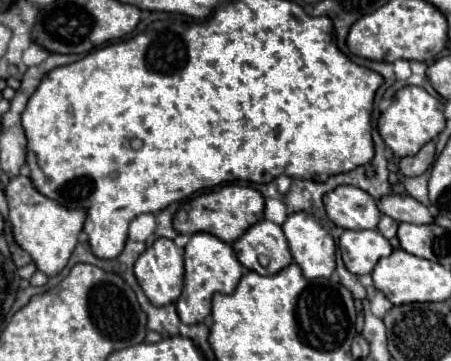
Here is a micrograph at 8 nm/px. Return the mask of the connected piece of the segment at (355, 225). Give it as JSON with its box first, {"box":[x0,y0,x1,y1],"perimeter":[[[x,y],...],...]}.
{"box":[324,186,382,230],"perimeter":[[[338,186],[324,196],[324,206],[328,218],[348,230],[376,228],[382,212],[378,210],[376,200],[356,186]]]}

